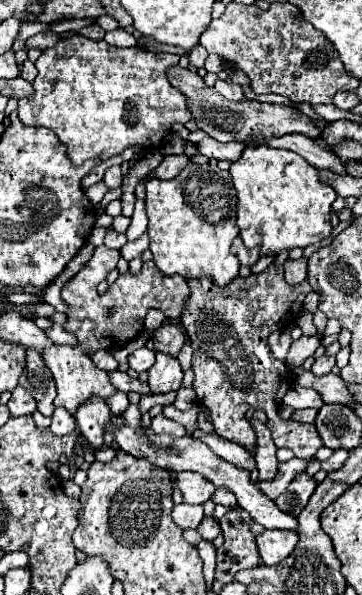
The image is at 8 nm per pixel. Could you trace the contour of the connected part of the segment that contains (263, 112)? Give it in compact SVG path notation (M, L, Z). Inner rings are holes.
M180 66L170 68L168 80L170 80L170 84L178 86L182 90L182 94L188 96L188 106L192 110L192 118L198 122L198 128L208 132L218 142L232 142L232 140L242 142L248 136L262 134L268 138L268 136L284 136L284 134L292 134L292 132L304 134L312 140L320 136L320 128L316 124L312 124L312 120L308 116L302 116L294 108L276 106L276 104L260 104L256 100L244 100L244 102L226 100L214 88L208 88L204 84L204 80L196 72L190 72L188 68L180 68Z

